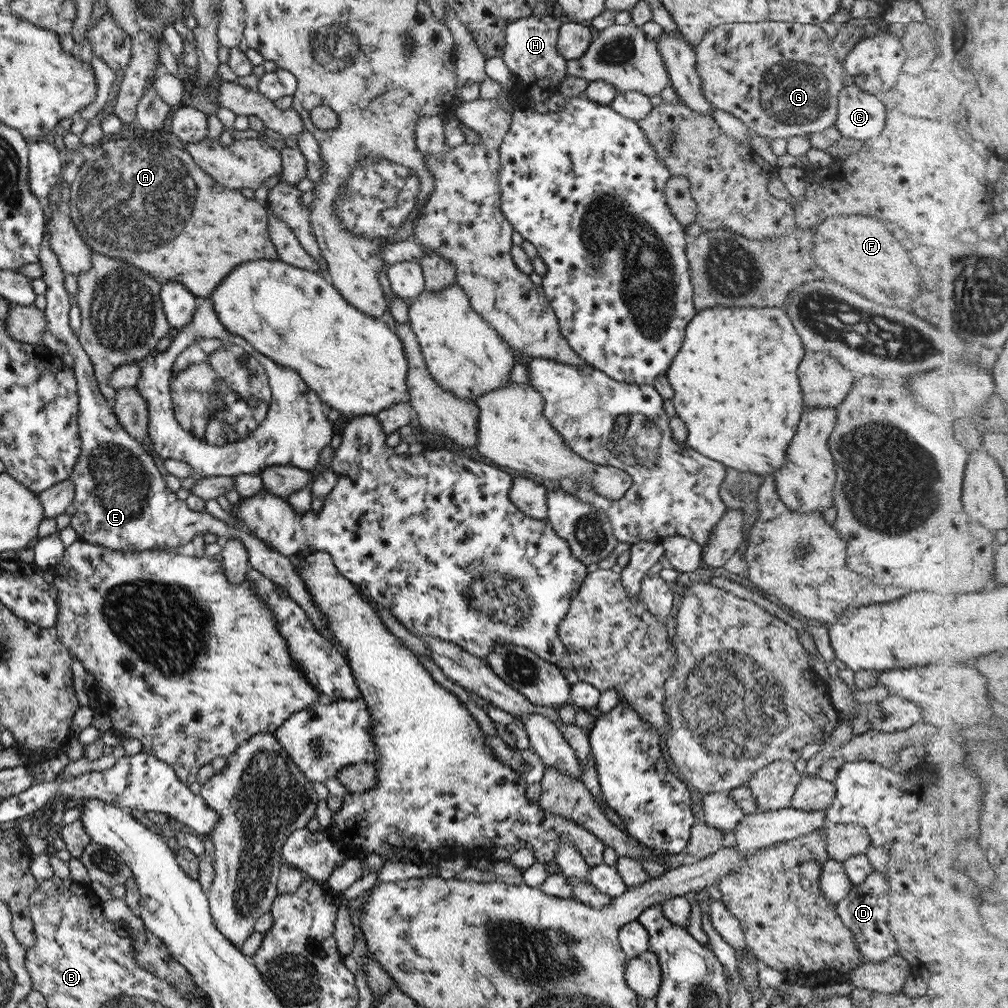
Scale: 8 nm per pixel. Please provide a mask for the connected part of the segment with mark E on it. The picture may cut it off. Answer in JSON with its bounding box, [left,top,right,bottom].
[37,225,338,651]

